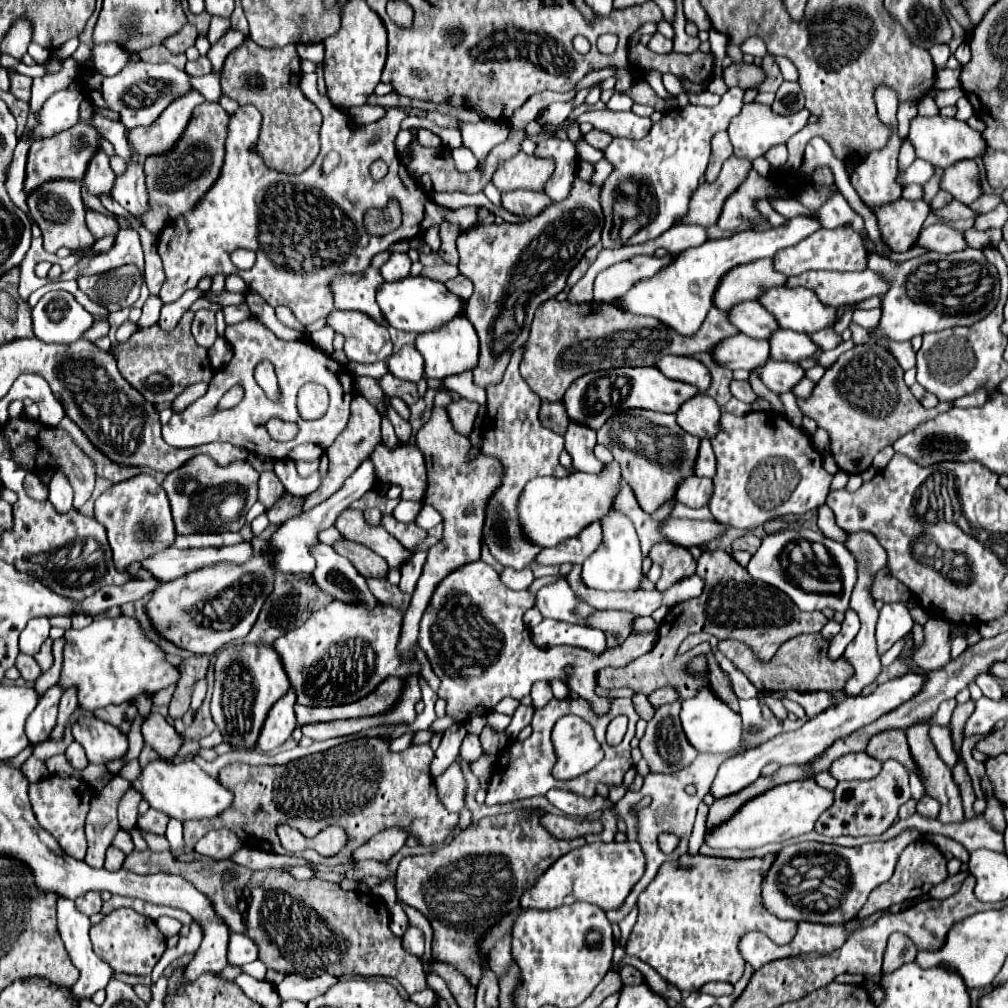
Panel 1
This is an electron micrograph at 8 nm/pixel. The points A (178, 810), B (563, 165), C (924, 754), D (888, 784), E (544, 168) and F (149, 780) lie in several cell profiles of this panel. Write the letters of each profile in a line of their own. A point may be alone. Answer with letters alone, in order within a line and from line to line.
A F
B
C
D
E

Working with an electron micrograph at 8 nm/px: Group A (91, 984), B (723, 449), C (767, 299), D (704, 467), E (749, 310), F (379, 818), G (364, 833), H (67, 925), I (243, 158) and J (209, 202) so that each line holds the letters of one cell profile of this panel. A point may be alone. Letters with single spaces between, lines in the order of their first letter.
A H
B
C
D
E
F G
I J

